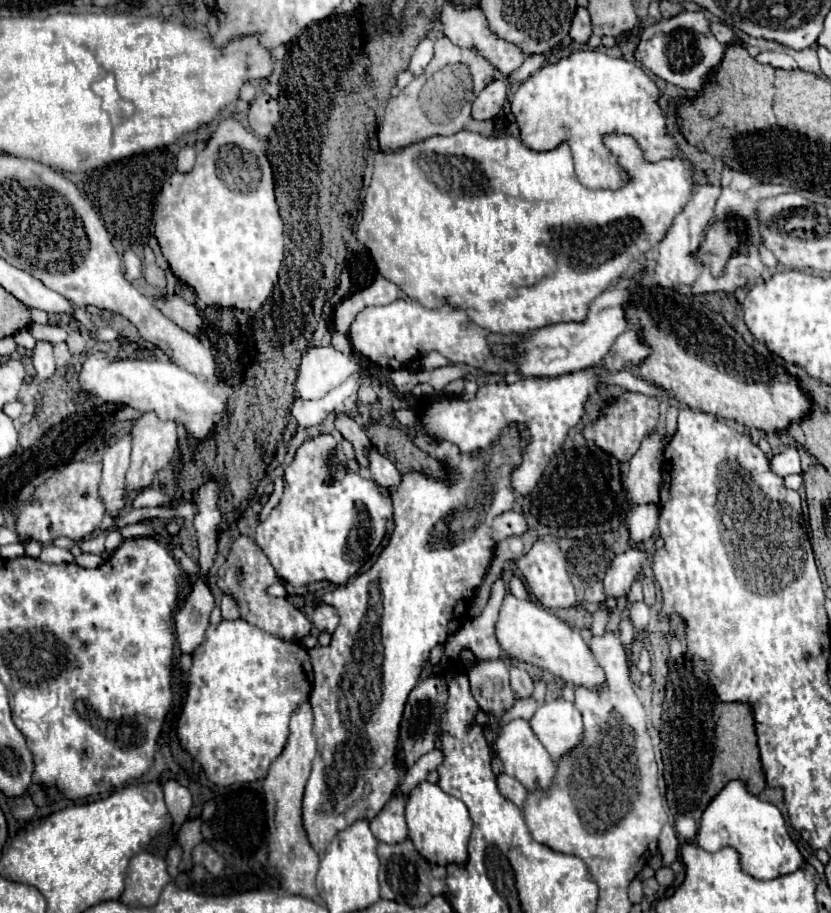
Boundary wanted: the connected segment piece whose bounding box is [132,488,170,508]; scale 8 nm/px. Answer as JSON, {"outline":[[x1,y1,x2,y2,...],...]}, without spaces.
{"outline":[[148,488,148,496,146,496,146,492,142,492,142,494,144,496,134,496,132,498,132,506,134,508,140,508,140,506,160,506,160,504,168,504,170,502,164,494,154,492,154,488]]}

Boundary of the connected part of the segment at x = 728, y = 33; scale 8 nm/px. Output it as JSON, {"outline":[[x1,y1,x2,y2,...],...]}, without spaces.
{"outline":[[712,22,712,32,714,36,724,44,728,46,730,42,734,42,734,30,730,26,726,26,724,22]]}

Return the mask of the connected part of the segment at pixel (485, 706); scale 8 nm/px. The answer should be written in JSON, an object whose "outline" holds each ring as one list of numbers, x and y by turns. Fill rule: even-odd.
{"outline":[[498,658,490,662,478,662,468,670,472,696,484,712,496,712,504,716,516,702,516,696,508,682,508,664]]}

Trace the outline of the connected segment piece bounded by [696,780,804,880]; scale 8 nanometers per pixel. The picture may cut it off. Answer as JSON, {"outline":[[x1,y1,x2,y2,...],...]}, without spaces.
{"outline":[[734,780,724,786,724,790,708,804,702,814,698,828,698,846,706,852,718,852,720,848,736,848,740,852,740,866,756,880,774,880,776,876,786,876,796,872,804,858,788,834,787,822,782,812,768,802,758,800,748,794,742,782]]}

